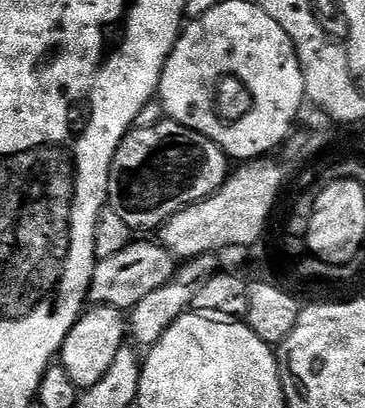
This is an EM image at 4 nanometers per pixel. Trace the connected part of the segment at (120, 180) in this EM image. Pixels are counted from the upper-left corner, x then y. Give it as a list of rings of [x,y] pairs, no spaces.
[[[166,119],[153,127],[134,127],[115,151],[109,172],[108,204],[127,219],[134,231],[156,230],[180,209],[210,197],[230,172],[230,158],[214,141],[178,121]]]

